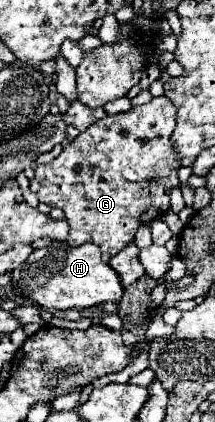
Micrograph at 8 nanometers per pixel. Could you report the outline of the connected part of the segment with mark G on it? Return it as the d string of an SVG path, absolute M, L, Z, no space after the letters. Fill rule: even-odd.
M154 97L150 103L134 107L126 113L104 115L76 139L66 143L62 153L52 163L36 165L36 179L42 183L38 199L50 207L60 207L66 213L66 221L70 225L66 241L70 247L80 247L92 241L100 247L102 261L108 263L110 257L134 241L136 229L142 223L150 223L170 209L170 189L180 185L180 155L170 139L174 127L176 107L166 97Z

